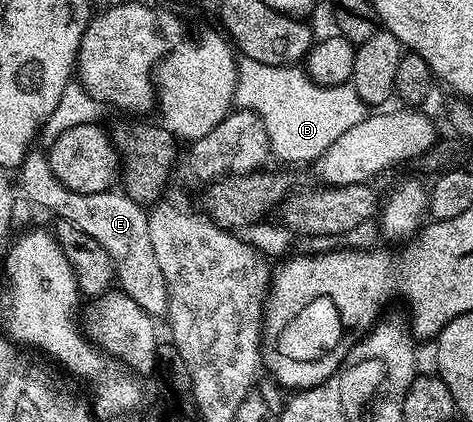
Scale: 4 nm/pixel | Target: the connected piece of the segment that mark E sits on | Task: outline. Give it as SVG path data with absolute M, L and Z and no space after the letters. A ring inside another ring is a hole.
M30 151L18 174L25 193L38 205L56 213L78 232L96 239L109 253L115 267L116 281L123 293L134 299L153 317L162 317L168 309L168 286L151 244L149 219L143 204L136 203L122 191L109 189L102 193L78 193L58 181L50 169L47 154Z

